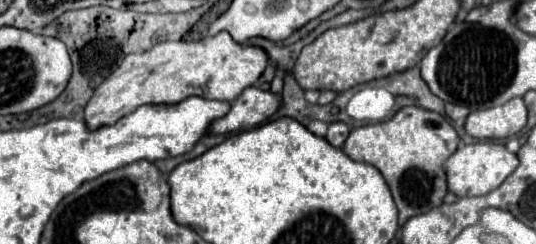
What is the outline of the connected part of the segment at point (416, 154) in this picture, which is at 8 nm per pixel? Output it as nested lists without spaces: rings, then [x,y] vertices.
[[[413,105],[399,109],[389,121],[353,129],[343,151],[353,161],[369,163],[381,171],[399,209],[399,227],[403,227],[413,215],[421,215],[443,203],[449,191],[443,163],[453,151],[457,151],[459,141],[461,139],[447,117]]]

